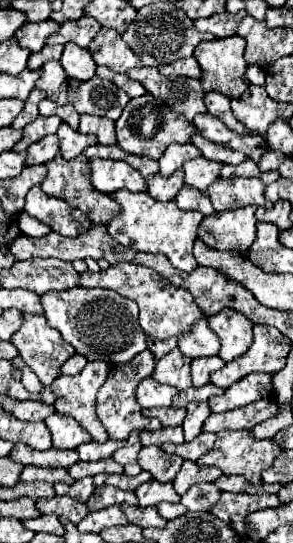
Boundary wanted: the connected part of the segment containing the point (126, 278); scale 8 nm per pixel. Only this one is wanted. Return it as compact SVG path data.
M123 262L119 266L111 266L107 270L101 272L83 272L79 276L79 286L83 288L111 288L117 294L121 294L123 298L133 300L139 306L139 324L145 330L145 334L153 336L153 338L171 338L171 336L179 336L183 332L187 332L199 318L203 318L203 314L199 314L199 306L195 306L195 300L191 298L191 294L187 294L187 290L171 286L161 274L157 274L151 268L145 266L135 266L129 262Z

